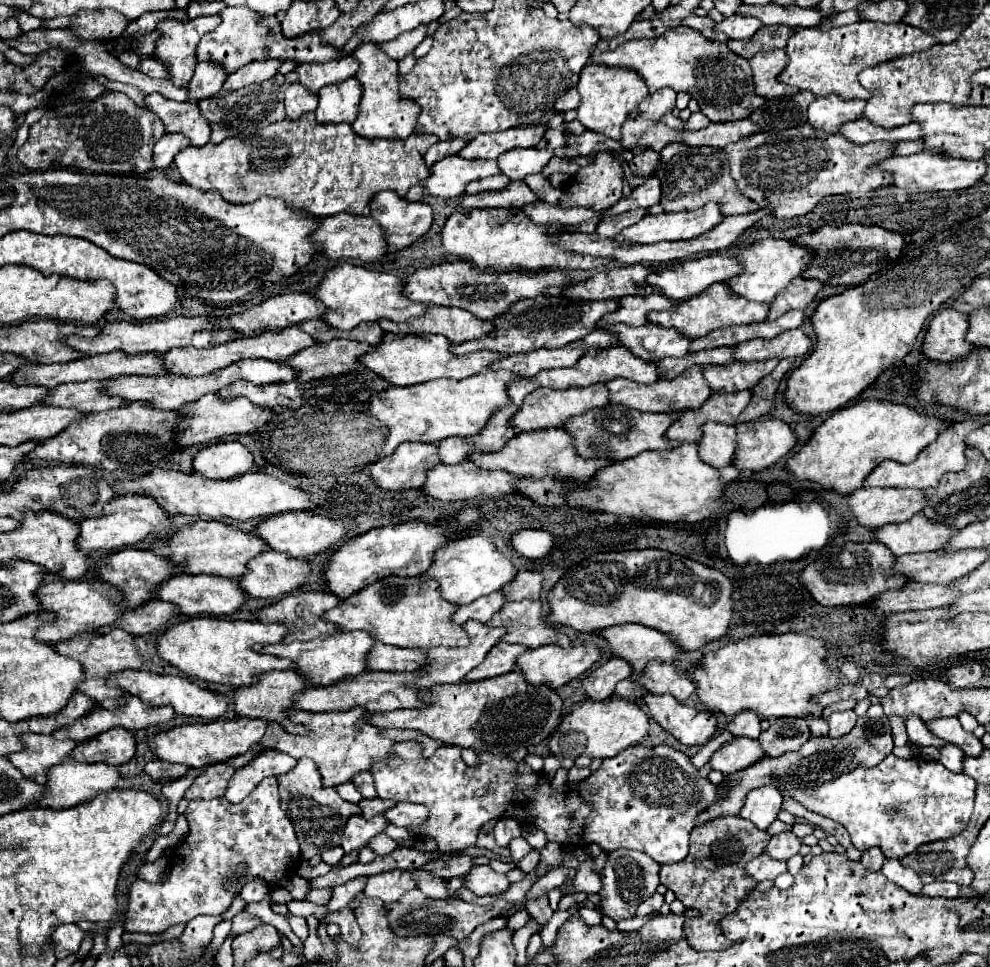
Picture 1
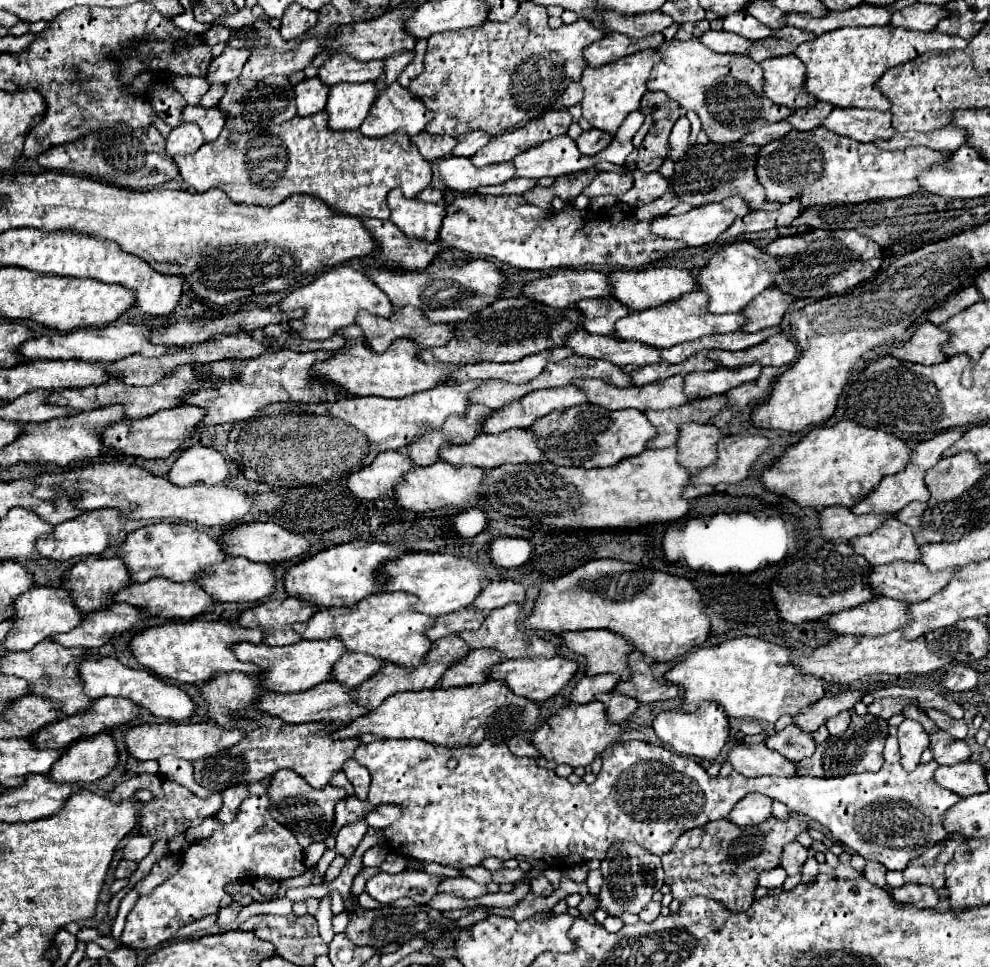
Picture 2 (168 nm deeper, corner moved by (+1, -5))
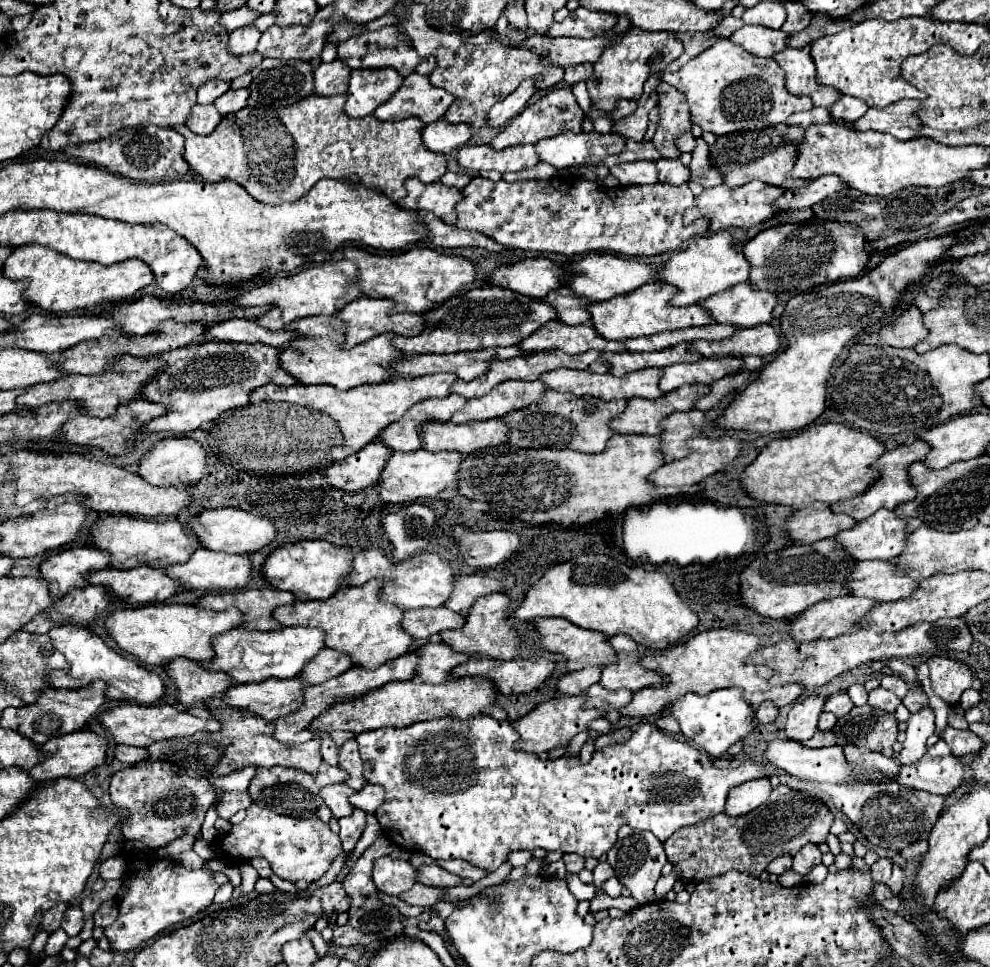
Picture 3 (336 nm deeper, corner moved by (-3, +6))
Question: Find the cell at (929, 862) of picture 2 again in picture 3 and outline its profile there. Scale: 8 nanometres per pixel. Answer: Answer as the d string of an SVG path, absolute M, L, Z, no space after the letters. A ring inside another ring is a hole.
M893 865L893 875L887 881L887 885L893 889L893 893L901 893L901 889L903 889L903 869L899 865Z

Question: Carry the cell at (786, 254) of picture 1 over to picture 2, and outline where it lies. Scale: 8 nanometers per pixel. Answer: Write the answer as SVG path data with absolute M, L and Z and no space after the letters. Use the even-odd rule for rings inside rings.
M733 242L725 248L721 248L719 252L713 254L711 260L707 260L699 274L697 274L697 284L699 290L707 292L709 296L709 312L713 314L727 314L727 312L739 312L745 304L749 304L753 300L753 296L757 296L759 292L763 292L765 288L773 286L775 280L775 272L779 270L781 260L769 256L767 252L755 248L749 242Z

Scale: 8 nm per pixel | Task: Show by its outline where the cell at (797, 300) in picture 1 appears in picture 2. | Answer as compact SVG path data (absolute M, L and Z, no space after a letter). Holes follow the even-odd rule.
M765 288L765 292L761 292L761 296L755 296L753 304L741 312L745 316L745 328L741 330L759 332L777 326L793 300L793 296L783 294L779 288Z

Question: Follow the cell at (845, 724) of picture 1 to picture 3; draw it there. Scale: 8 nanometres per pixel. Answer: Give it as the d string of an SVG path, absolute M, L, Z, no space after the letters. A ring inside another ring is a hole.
M843 691L843 693L835 693L835 695L831 695L829 701L825 703L825 711L835 713L837 717L847 715L851 709L853 709L853 703L851 703L851 699L847 697L845 691Z

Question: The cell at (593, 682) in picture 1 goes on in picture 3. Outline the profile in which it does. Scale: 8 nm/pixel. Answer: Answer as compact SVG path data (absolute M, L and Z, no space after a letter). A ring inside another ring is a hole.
M585 667L581 671L571 671L559 681L559 691L565 695L583 695L587 689L601 679L601 667Z

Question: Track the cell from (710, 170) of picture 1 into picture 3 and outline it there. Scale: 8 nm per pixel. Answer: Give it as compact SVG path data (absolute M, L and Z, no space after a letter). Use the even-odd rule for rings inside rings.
M785 123L779 125L769 125L753 131L735 131L729 135L717 137L713 145L709 145L709 159L711 165L721 173L723 183L727 187L739 187L749 181L763 181L763 183L773 183L779 185L789 177L789 171L793 169L793 161L797 159L797 143L803 137L803 129L797 127L787 127Z

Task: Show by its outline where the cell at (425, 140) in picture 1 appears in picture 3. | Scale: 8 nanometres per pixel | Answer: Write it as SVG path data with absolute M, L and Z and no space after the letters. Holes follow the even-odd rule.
M433 121L423 127L423 145L435 153L451 153L453 149L467 145L471 137L471 127L465 123Z

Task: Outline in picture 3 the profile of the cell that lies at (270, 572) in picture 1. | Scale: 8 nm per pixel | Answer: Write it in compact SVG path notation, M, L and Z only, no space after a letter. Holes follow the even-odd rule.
M205 547L197 549L193 557L183 565L171 565L165 569L173 579L179 579L187 589L205 589L205 591L237 591L245 589L251 579L251 563L247 555L233 555L225 551L209 551Z

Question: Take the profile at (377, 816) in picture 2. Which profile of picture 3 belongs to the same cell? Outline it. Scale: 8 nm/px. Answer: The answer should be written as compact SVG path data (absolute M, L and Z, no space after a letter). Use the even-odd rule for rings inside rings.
M365 785L365 789L357 791L355 797L351 797L351 805L357 807L357 809L363 809L365 813L375 813L381 805L383 805L383 799L385 797L385 789L381 785Z

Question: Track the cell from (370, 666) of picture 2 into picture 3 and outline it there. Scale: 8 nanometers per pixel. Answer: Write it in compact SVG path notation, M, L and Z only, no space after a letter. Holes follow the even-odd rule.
M325 647L321 649L321 653L317 653L317 657L313 657L313 661L309 661L309 665L305 665L305 673L299 673L299 675L305 677L309 685L317 685L317 683L323 683L325 679L339 677L351 667L353 667L353 661L349 655L337 649Z

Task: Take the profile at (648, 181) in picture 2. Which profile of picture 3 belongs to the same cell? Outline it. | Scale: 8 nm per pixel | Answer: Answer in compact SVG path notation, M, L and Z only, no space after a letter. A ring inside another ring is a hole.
M659 159L655 165L659 171L659 183L681 185L689 181L689 167L681 165L679 159Z

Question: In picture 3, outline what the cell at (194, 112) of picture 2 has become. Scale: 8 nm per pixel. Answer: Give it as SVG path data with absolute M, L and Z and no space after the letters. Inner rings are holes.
M237 89L237 91L223 93L217 101L213 101L213 105L221 115L229 115L243 109L247 105L247 97L249 97L249 89Z

